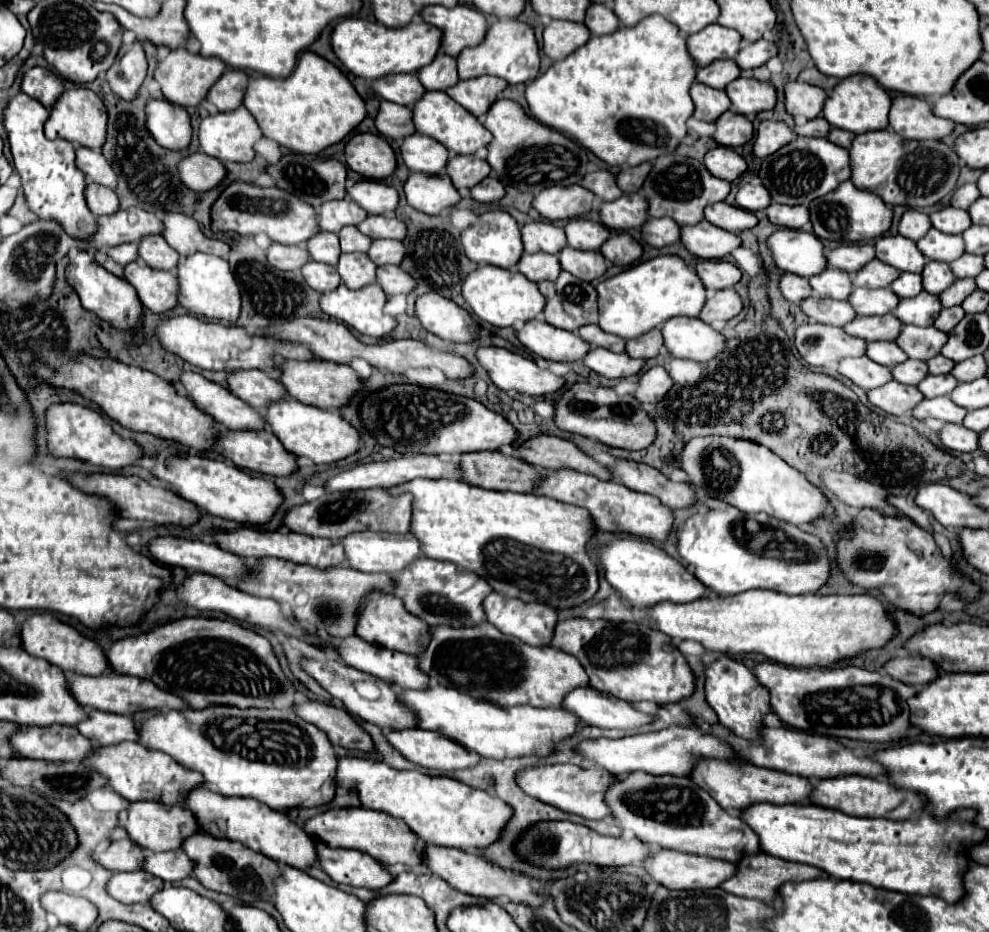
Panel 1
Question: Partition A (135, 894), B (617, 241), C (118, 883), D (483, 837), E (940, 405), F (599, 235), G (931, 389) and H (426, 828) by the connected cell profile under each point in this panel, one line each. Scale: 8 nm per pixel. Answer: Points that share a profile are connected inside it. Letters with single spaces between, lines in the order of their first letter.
A C
B
D H
E
F
G

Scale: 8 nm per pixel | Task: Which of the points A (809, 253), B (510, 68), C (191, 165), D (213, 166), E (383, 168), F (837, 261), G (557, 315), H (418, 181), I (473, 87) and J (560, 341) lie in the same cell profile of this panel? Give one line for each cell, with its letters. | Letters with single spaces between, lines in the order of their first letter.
A
B
C D
E
F
G
H
I
J

